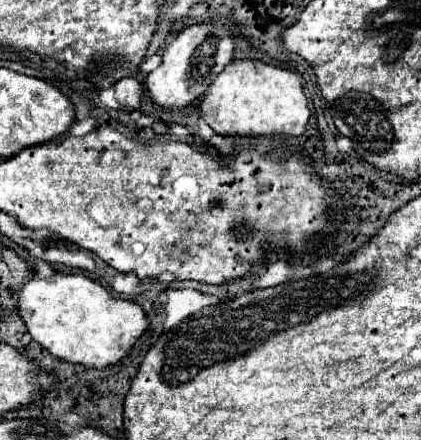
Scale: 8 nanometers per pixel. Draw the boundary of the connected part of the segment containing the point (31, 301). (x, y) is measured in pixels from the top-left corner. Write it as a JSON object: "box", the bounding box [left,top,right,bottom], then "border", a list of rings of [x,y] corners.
{"box":[16,272,148,368],"border":[[[54,272],[48,278],[34,276],[22,286],[16,306],[18,306],[18,316],[24,320],[30,336],[40,346],[44,346],[52,356],[60,360],[66,360],[72,364],[84,364],[90,368],[104,368],[124,358],[134,346],[134,342],[142,336],[142,332],[148,328],[148,318],[138,304],[124,298],[110,296],[104,286],[100,286],[98,282],[90,280],[84,274]]]}

